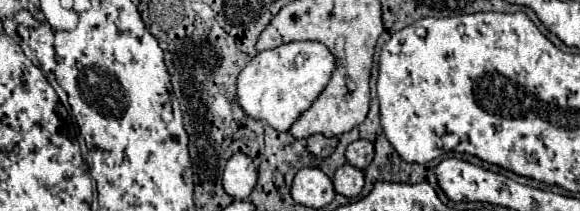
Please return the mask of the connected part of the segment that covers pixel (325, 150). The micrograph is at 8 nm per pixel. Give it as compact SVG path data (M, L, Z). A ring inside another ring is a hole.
M313 134L307 140L307 150L317 158L327 158L337 146L337 138L325 138L321 134Z

